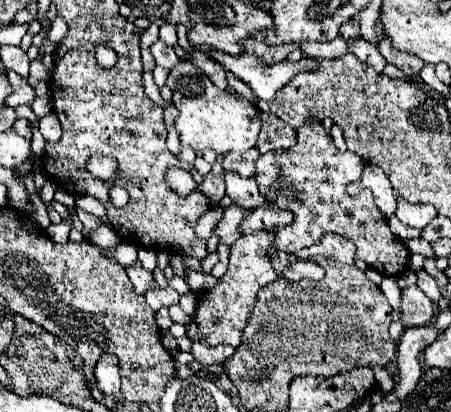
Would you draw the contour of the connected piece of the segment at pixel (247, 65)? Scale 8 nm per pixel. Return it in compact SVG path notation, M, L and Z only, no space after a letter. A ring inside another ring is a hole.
M211 50L211 56L219 60L229 72L233 72L237 78L241 78L257 98L271 100L279 88L283 88L295 74L309 70L313 66L313 60L301 58L299 62L273 62L265 64L259 56L255 54L243 54L243 56L229 56L225 52Z

